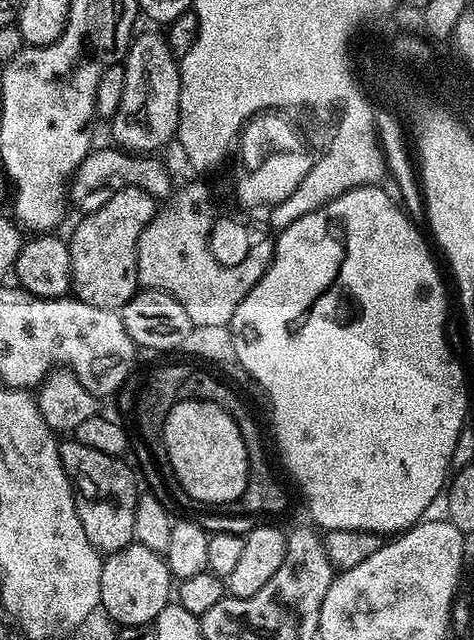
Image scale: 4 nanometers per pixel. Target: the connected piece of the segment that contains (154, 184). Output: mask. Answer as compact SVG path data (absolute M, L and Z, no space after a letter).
M97 146L88 152L88 156L78 165L70 180L70 203L80 213L97 211L118 193L127 187L137 187L150 193L157 201L164 201L173 194L172 175L160 157L145 157L140 153L129 153L115 146Z

